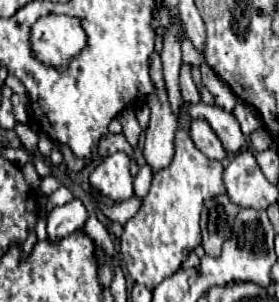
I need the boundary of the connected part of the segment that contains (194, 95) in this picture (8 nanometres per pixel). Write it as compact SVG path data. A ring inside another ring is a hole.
M182 63L180 67L180 93L186 103L200 103L200 93L192 79L192 67L188 63Z

